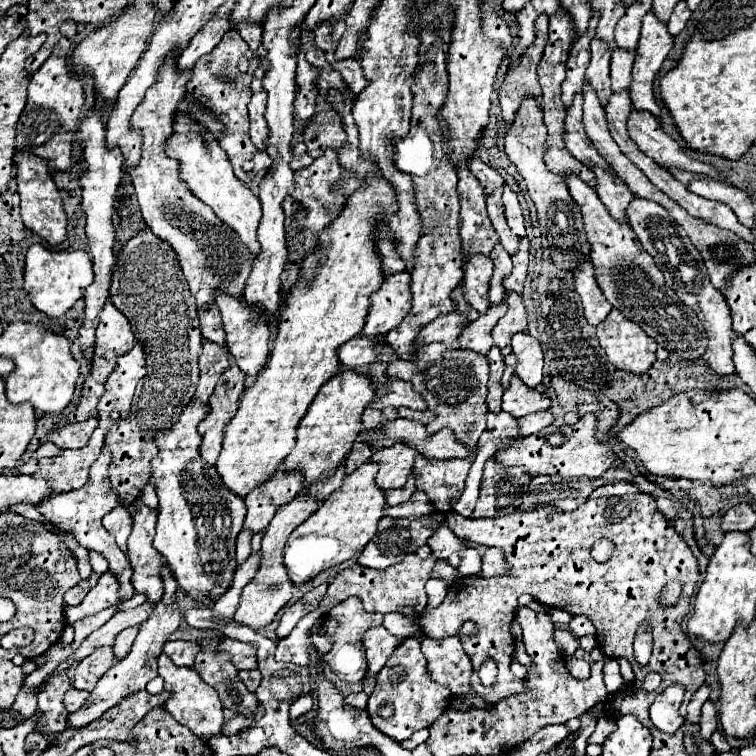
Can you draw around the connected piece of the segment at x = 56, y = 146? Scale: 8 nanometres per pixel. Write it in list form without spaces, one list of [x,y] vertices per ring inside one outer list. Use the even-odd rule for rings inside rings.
[[[65,21],[61,25],[61,41],[55,45],[51,57],[41,65],[37,73],[31,75],[29,81],[29,101],[17,121],[17,151],[29,151],[43,157],[51,169],[67,171],[73,165],[71,151],[73,151],[73,137],[79,125],[79,113],[85,105],[83,95],[83,81],[75,79],[73,71],[69,75],[67,69],[67,51],[73,47],[73,39],[77,35],[75,23]]]

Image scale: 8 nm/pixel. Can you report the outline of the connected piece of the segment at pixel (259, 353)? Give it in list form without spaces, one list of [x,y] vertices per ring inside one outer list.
[[[217,291],[217,295],[215,295],[215,303],[223,317],[229,353],[235,357],[235,363],[243,373],[255,377],[267,363],[269,337],[271,337],[269,325],[267,325],[263,313],[259,313],[261,311],[259,305],[249,305],[243,297],[231,297],[229,293],[221,293],[221,291]]]

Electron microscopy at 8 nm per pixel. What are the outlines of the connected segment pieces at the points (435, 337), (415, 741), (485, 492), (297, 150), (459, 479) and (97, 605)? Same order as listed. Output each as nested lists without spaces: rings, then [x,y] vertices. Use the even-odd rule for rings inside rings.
[[[445,313],[445,315],[437,317],[437,321],[425,325],[419,331],[417,347],[439,341],[439,343],[445,343],[449,349],[453,349],[453,345],[457,345],[457,337],[461,335],[465,325],[467,325],[467,321],[459,313]]]
[[[421,729],[421,731],[415,731],[407,741],[403,741],[401,745],[405,747],[405,749],[415,749],[415,747],[419,747],[421,743],[425,743],[425,739],[429,737],[429,731],[427,729]]]
[[[489,459],[483,469],[477,507],[473,517],[499,517],[509,515],[519,507],[531,477],[521,467],[503,467]]]
[[[299,142],[294,146],[293,159],[290,163],[293,171],[308,167],[313,161],[314,159],[308,155],[306,145],[303,142]]]
[[[419,457],[415,461],[415,473],[419,477],[417,489],[429,497],[437,511],[449,513],[463,493],[465,477],[471,469],[471,463],[473,457],[447,461]]]
[[[107,571],[105,575],[101,575],[101,579],[97,581],[97,585],[91,587],[91,591],[85,595],[85,599],[79,605],[65,607],[65,621],[69,625],[73,625],[73,623],[81,621],[83,617],[95,615],[95,613],[103,611],[105,607],[117,603],[119,601],[117,589],[119,589],[117,577]]]

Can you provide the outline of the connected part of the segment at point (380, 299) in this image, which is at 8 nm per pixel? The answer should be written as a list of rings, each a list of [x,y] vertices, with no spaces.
[[[401,271],[387,277],[381,289],[375,291],[375,295],[371,295],[367,321],[361,331],[363,337],[375,337],[379,333],[387,333],[403,321],[403,317],[411,309],[409,283],[411,283],[409,273]]]

